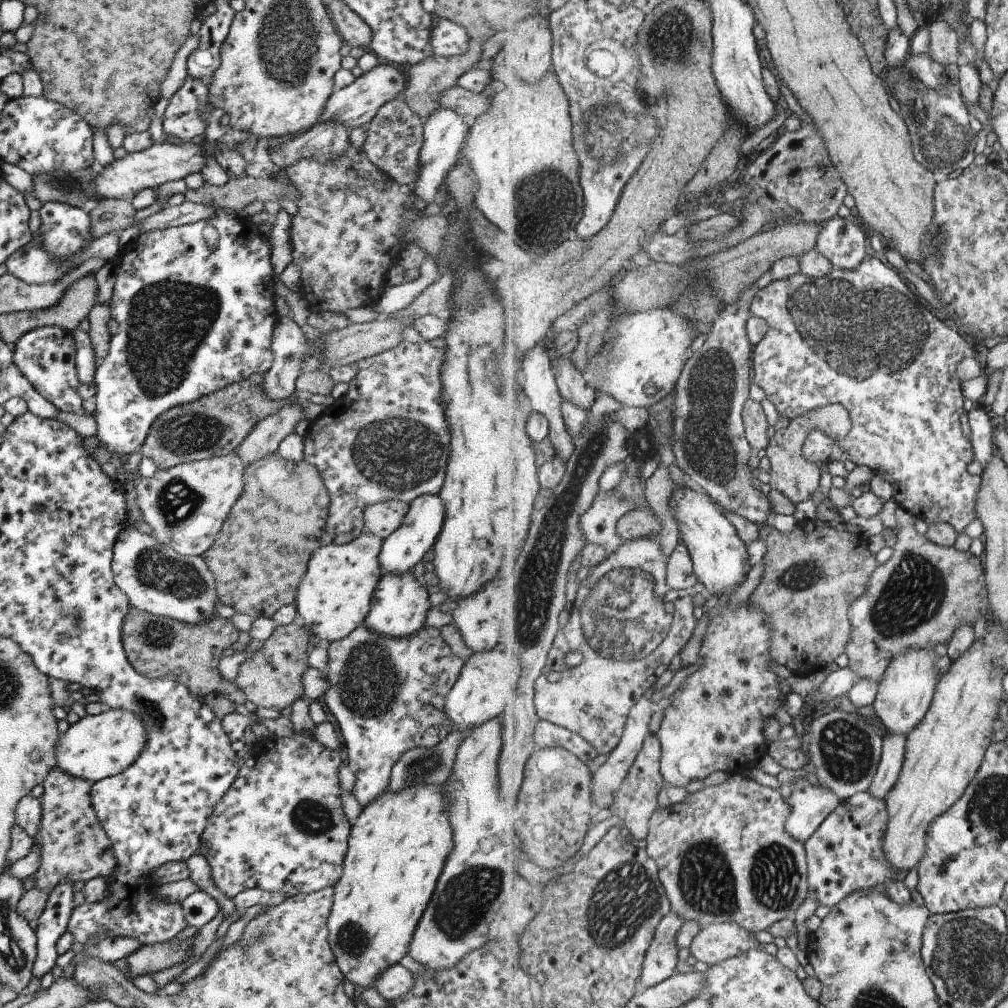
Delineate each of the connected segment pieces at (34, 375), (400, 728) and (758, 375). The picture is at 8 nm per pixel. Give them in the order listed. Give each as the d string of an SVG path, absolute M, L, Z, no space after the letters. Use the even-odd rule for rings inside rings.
M49 325L34 328L22 334L20 339L11 346L11 351L13 364L39 395L64 413L76 415L84 413L81 408L82 400L77 395L80 382L74 365L76 346L70 331Z
M361 623L347 636L329 643L325 670L329 685L322 694L323 704L337 720L343 736L347 766L355 776L351 794L361 808L388 788L391 767L405 751L435 746L452 730L452 722L444 711L444 698L455 684L463 663L451 653L439 631L429 626L396 639L372 631Z
M867 254L863 262L853 270L843 270L835 267L826 277L813 278L803 272L791 275L788 279L773 280L766 287L763 287L755 300L752 302L752 313L755 317L767 319L769 330L765 338L755 346L752 358L753 382L755 382L780 412L781 416L789 420L803 415L807 410L813 410L835 402L843 405L851 415L853 427L850 434L844 439L829 438L827 434L815 430L809 435L804 444L804 455L811 462L823 462L827 464L832 460L853 461L855 465L865 465L874 470L875 474L883 476L895 486L893 498L899 506L903 507L914 517L922 519L927 523L951 523L959 534L978 518L976 511L976 500L982 483L982 475L971 476L967 472L969 464L976 458L974 446L971 439L963 434L961 428L961 416L963 416L963 402L966 396L962 389L962 380L958 375L958 368L963 359L972 354L973 341L957 332L955 328L947 326L943 320L939 320L927 305L921 304L915 292L907 288L903 282L904 277L895 267L889 265L885 260L873 258Z

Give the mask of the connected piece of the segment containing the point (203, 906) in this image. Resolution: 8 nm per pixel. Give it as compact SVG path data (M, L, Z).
M203 891L192 892L180 902L185 922L200 929L219 912L217 903Z

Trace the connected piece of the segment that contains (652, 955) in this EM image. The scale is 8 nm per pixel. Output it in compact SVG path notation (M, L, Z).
M671 910L660 922L653 944L649 947L648 955L644 960L637 993L638 990L647 990L663 982L675 972L675 968L679 964L677 934L683 926L683 921L684 918L679 913Z

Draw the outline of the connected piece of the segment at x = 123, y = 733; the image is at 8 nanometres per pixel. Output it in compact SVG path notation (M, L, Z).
M121 709L103 710L96 715L86 715L77 719L62 734L58 735L54 746L55 768L69 773L71 776L89 781L91 784L105 777L122 773L140 755L147 740L143 721L132 712Z

